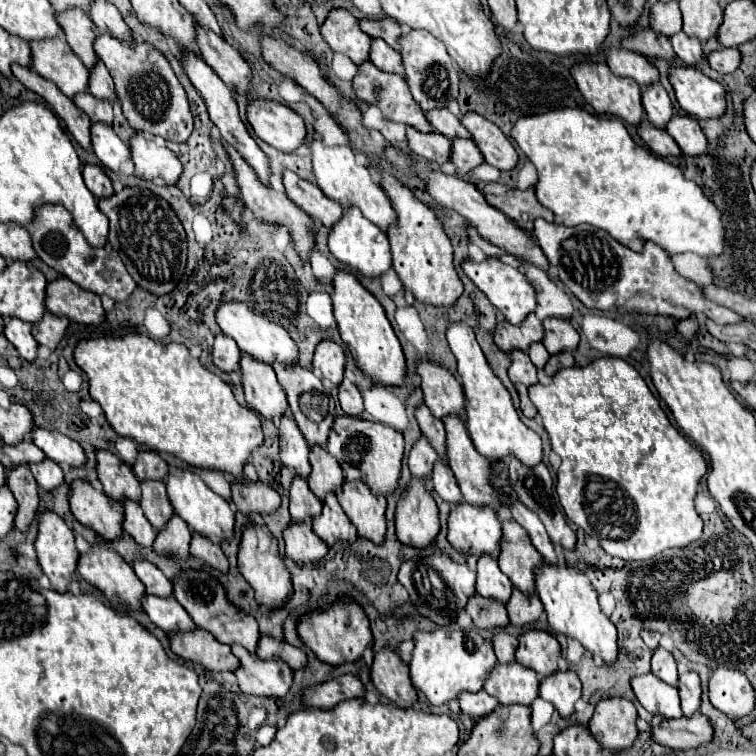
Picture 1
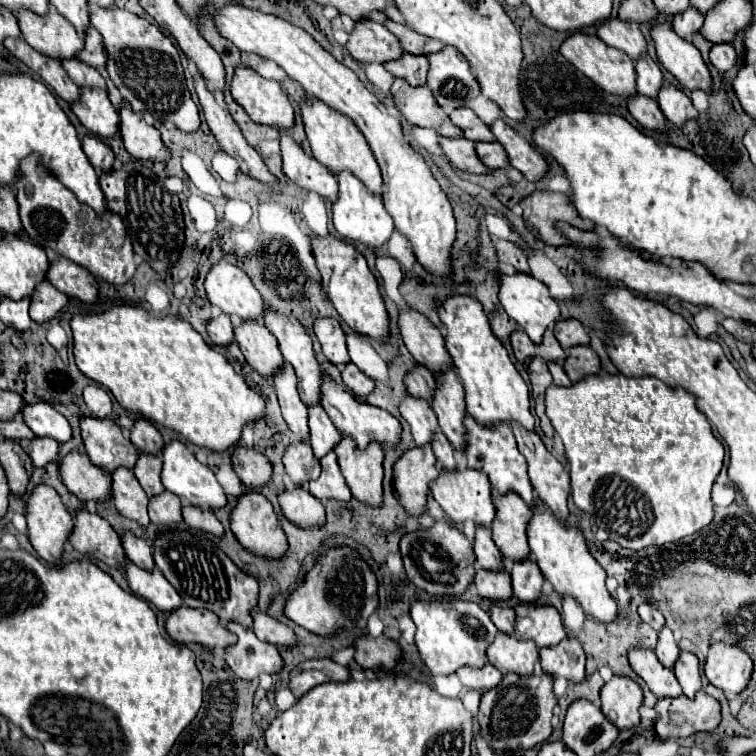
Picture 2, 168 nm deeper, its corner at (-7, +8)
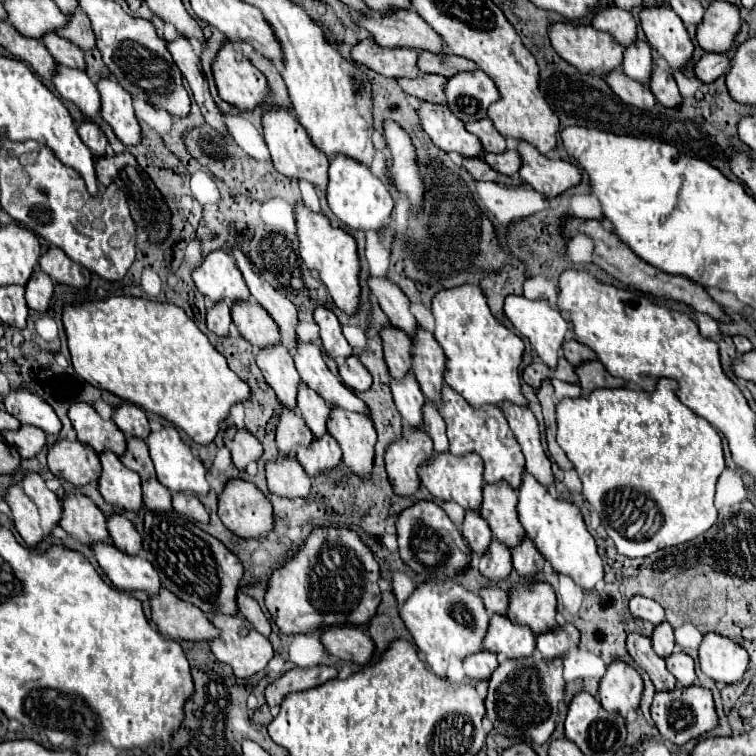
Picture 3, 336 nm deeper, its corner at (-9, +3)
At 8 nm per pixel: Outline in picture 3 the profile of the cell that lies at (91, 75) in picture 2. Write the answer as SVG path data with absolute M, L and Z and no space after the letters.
M46 33L46 35L42 35L42 41L44 41L46 49L50 51L50 55L54 57L54 61L68 65L68 67L84 69L82 49L78 49L78 45L74 45L72 41L66 41L58 33Z

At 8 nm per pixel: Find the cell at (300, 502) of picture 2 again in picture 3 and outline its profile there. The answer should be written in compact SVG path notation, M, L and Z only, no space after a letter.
M282 455L272 463L268 461L266 479L268 479L268 489L284 497L306 497L312 485L308 473L292 455Z

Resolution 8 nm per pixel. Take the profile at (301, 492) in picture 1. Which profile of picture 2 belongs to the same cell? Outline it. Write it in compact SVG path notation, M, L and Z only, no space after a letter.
M292 442L292 448L284 454L284 468L294 486L306 486L320 476L320 464L316 462L308 442Z

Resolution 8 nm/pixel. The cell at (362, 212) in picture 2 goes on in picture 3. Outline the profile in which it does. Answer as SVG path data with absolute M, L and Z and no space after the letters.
M334 155L330 159L330 169L328 169L328 191L326 191L328 205L332 213L346 223L348 227L354 229L382 229L384 219L390 217L392 213L392 197L388 193L388 187L380 177L376 177L364 163L348 157L348 155Z

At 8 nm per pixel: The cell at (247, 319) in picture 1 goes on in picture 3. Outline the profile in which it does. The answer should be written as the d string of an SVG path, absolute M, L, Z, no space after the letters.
M212 251L192 271L192 279L198 291L210 301L226 299L228 303L238 299L250 299L250 291L242 279L240 269L226 251Z

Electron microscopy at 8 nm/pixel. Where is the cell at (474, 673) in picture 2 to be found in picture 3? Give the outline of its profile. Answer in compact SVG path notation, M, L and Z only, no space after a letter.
M482 649L474 655L468 655L464 659L464 669L470 679L488 679L496 667L498 667L498 661L496 661L494 653L490 653L486 649Z

